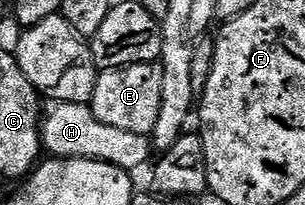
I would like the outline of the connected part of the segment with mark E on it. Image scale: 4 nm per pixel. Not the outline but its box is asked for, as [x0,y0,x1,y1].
[90,65,163,137]

